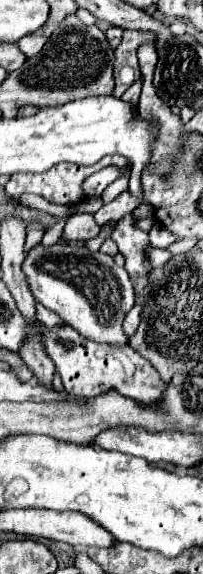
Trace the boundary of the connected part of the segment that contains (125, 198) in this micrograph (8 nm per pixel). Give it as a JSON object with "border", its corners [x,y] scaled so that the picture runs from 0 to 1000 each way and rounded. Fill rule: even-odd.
{"border":[[[616,333],[567,350],[502,359],[463,373],[468,385],[493,395],[547,385],[576,387],[611,375],[645,371],[665,357],[675,357],[675,350],[655,350],[635,333]]]}

